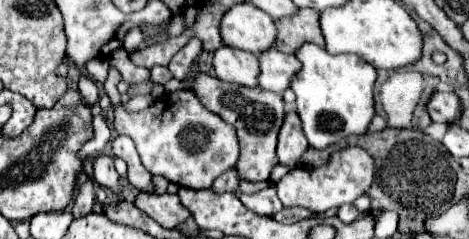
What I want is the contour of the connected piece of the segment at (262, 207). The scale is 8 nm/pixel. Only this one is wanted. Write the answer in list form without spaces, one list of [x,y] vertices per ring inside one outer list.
[[[266,188],[266,190],[262,190],[258,194],[250,194],[250,196],[248,194],[238,194],[238,196],[240,196],[242,204],[248,210],[256,212],[258,216],[272,216],[282,210],[282,202],[276,196],[276,188]]]

